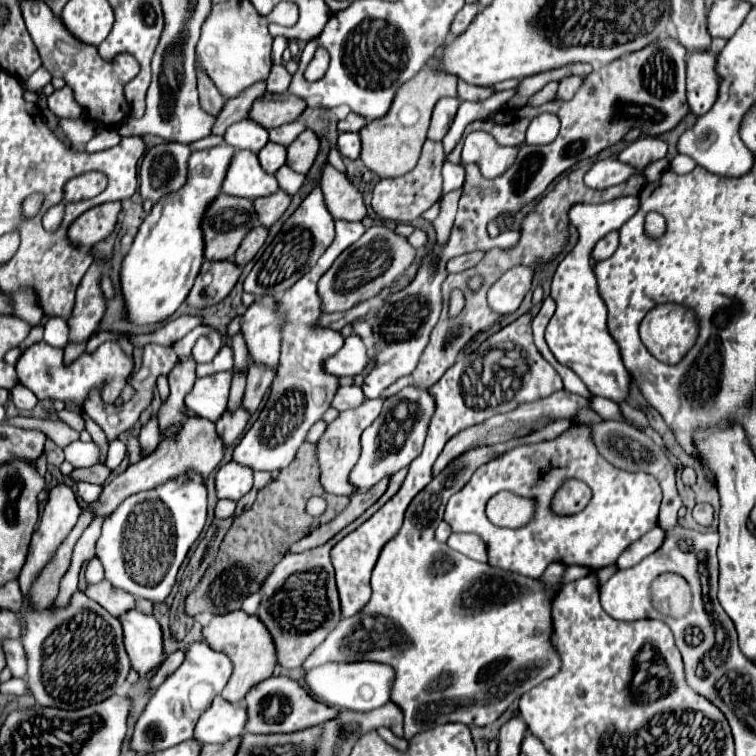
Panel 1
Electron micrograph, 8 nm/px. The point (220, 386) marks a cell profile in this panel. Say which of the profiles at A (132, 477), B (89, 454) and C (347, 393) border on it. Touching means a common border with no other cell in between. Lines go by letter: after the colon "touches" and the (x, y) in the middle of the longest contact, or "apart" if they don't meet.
A: touches (206, 418)
B: apart
C: apart

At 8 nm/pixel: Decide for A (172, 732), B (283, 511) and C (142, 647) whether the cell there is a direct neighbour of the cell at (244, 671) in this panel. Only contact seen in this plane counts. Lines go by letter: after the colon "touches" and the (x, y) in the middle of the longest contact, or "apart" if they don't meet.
A: touches (227, 657)
B: touches (227, 612)
C: apart

